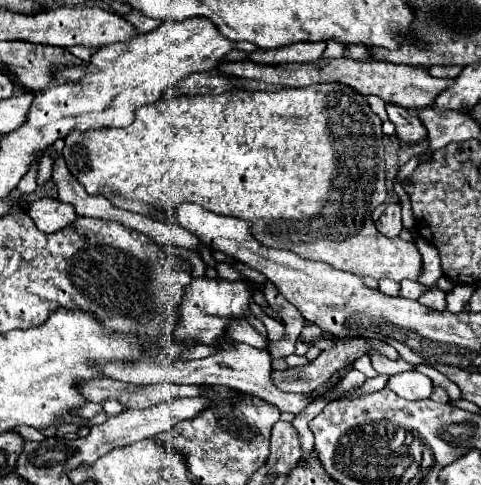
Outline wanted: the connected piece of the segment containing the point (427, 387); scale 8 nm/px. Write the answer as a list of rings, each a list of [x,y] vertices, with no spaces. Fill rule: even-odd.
[[[410,370],[410,372],[400,372],[388,378],[386,384],[392,392],[396,392],[398,396],[406,398],[406,400],[422,400],[422,398],[430,398],[434,392],[434,384],[428,376]]]

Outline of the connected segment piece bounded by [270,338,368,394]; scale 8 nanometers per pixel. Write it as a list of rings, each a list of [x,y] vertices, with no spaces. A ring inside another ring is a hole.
[[[362,338],[338,340],[336,348],[328,350],[328,352],[322,352],[316,360],[312,360],[306,366],[296,366],[296,368],[286,368],[286,370],[272,370],[270,380],[282,392],[310,394],[310,392],[318,390],[320,386],[324,386],[334,372],[342,370],[348,362],[354,362],[366,350],[368,350],[368,346]]]

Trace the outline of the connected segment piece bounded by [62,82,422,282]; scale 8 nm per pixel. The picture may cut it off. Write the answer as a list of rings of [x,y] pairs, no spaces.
[[[326,82],[314,84],[308,88],[282,88],[278,92],[250,92],[250,90],[236,90],[236,92],[222,92],[222,94],[206,94],[206,96],[178,96],[178,98],[162,98],[154,104],[140,106],[136,110],[136,118],[132,126],[126,128],[100,128],[100,130],[72,130],[66,136],[66,146],[62,150],[66,158],[68,170],[76,176],[76,180],[86,188],[88,194],[96,194],[100,190],[116,192],[106,194],[116,208],[126,208],[138,214],[152,214],[152,212],[174,212],[174,206],[180,202],[194,202],[202,208],[250,220],[252,232],[256,240],[270,248],[284,248],[290,250],[306,260],[320,260],[330,264],[336,270],[352,272],[356,276],[370,276],[370,278],[390,278],[390,280],[418,280],[422,274],[422,256],[416,248],[416,242],[406,242],[400,238],[388,238],[378,232],[372,210],[386,200],[386,186],[384,186],[384,134],[382,134],[382,120],[370,110],[366,96],[356,92],[354,88],[342,82]]]

